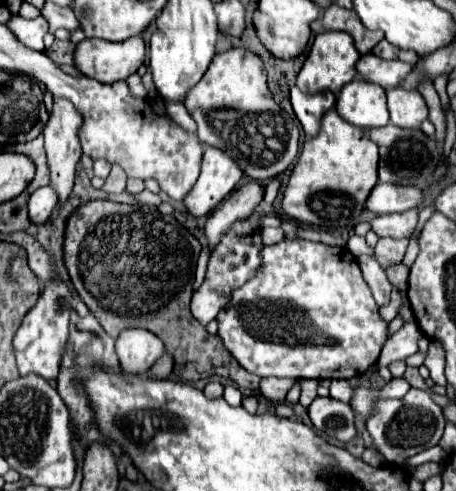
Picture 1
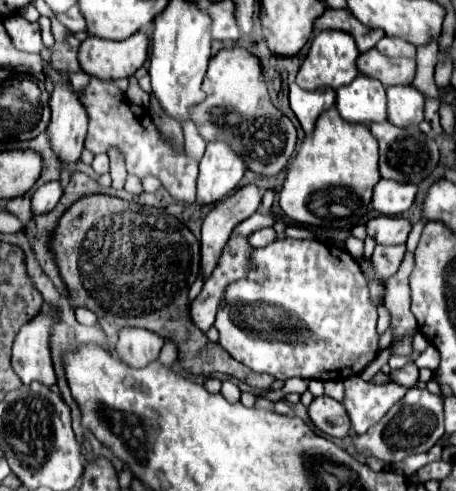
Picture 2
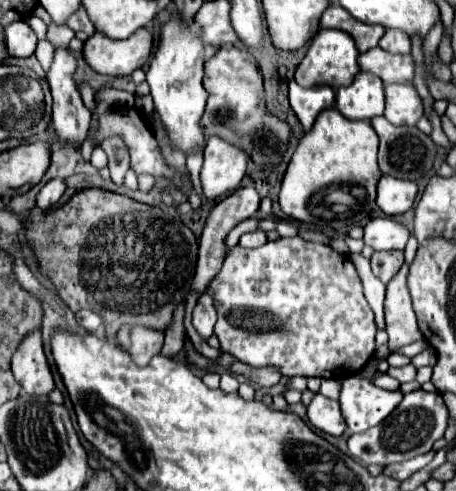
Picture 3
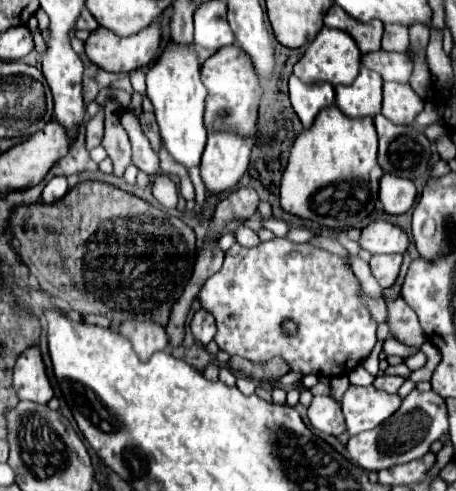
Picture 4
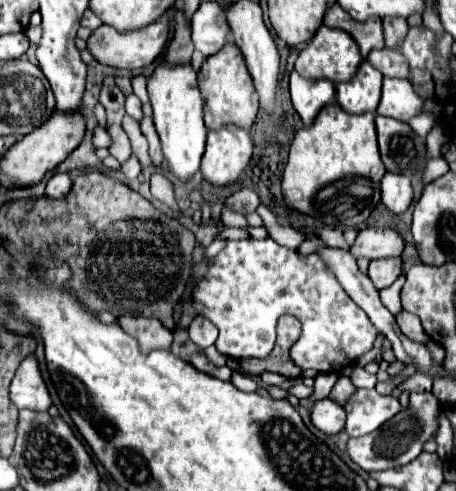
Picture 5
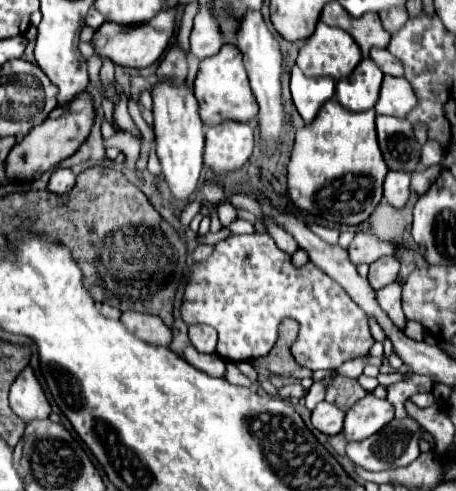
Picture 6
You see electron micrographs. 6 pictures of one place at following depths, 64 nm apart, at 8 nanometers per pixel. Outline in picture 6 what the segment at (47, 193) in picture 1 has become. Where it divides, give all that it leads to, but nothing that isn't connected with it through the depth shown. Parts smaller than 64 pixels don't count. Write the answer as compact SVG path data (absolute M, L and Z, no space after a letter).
M56 170L48 182L48 190L52 194L66 194L74 188L76 184L76 176L72 174L72 170Z

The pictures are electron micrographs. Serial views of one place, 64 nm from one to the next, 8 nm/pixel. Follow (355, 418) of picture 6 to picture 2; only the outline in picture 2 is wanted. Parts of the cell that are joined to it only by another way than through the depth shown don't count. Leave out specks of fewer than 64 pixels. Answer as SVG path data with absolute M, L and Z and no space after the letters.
M350 376L344 380L346 398L344 406L350 414L352 428L358 434L364 434L374 422L378 422L394 402L398 402L406 394L406 386L396 382L388 384L370 384L364 382L360 376Z

